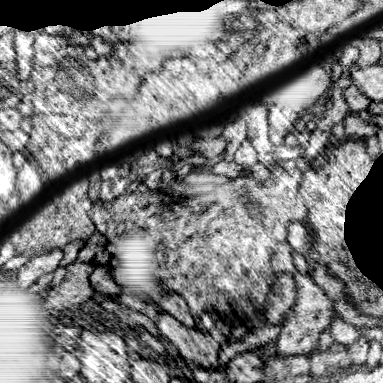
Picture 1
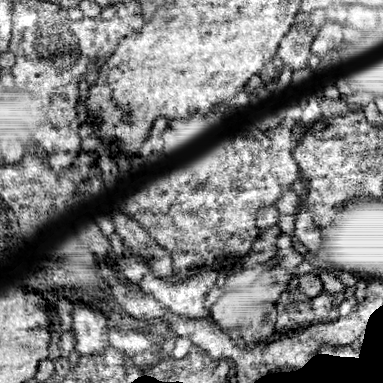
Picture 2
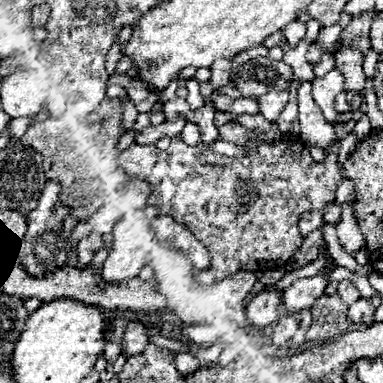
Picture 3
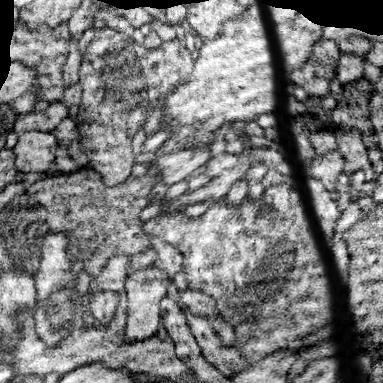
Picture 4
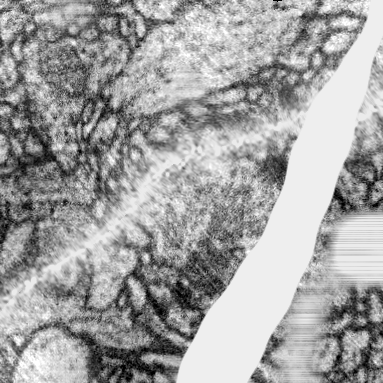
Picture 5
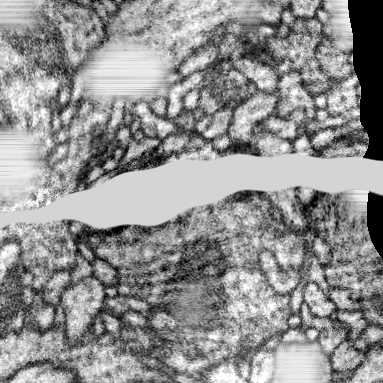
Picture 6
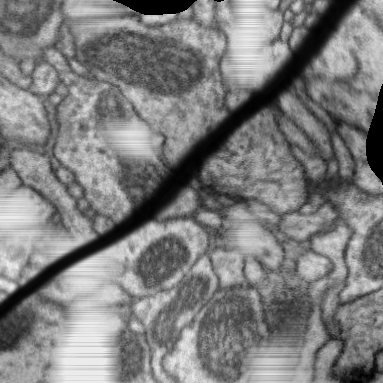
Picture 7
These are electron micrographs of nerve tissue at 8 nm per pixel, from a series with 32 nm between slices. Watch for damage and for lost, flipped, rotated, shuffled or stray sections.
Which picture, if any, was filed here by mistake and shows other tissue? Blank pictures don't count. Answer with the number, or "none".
7

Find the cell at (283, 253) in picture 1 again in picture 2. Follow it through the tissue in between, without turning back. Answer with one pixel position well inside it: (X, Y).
(268, 217)

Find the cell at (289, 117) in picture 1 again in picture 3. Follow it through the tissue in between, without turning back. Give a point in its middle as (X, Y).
(325, 90)

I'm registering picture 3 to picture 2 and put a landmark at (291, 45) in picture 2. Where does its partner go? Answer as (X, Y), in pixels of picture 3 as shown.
(322, 5)

